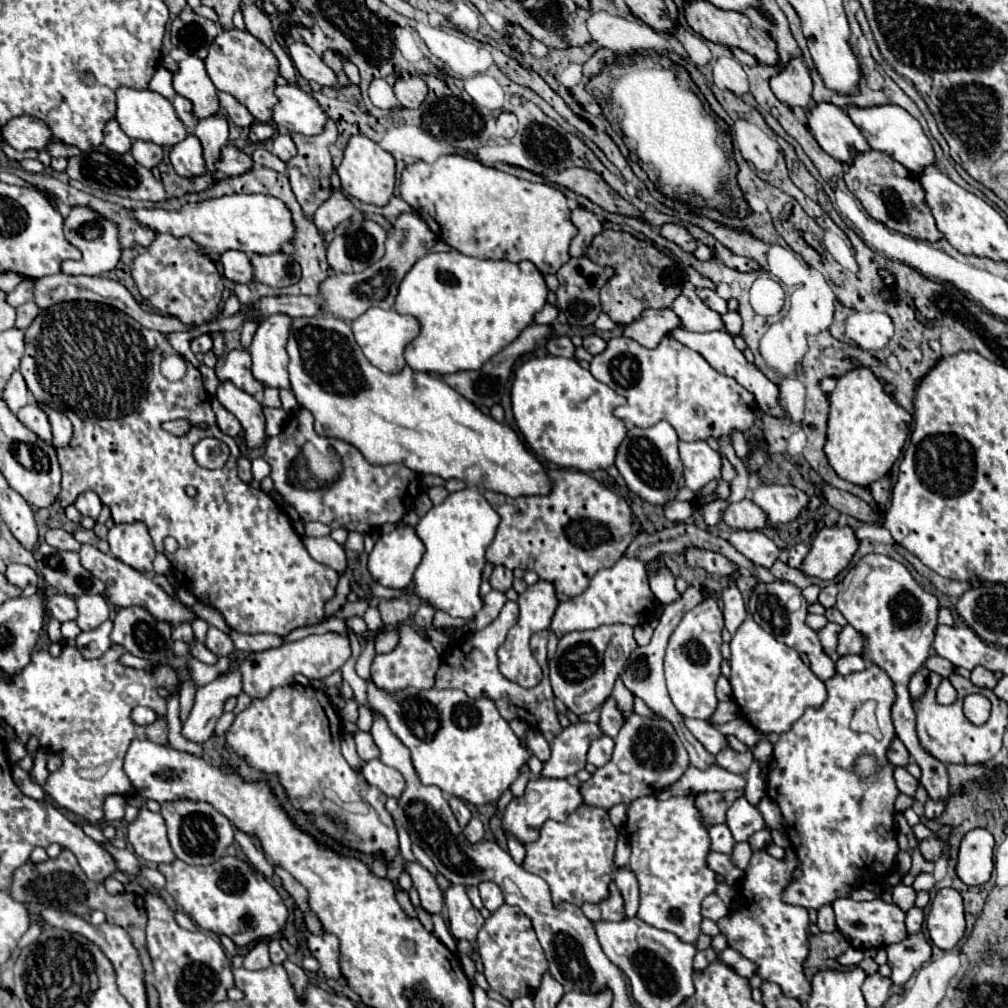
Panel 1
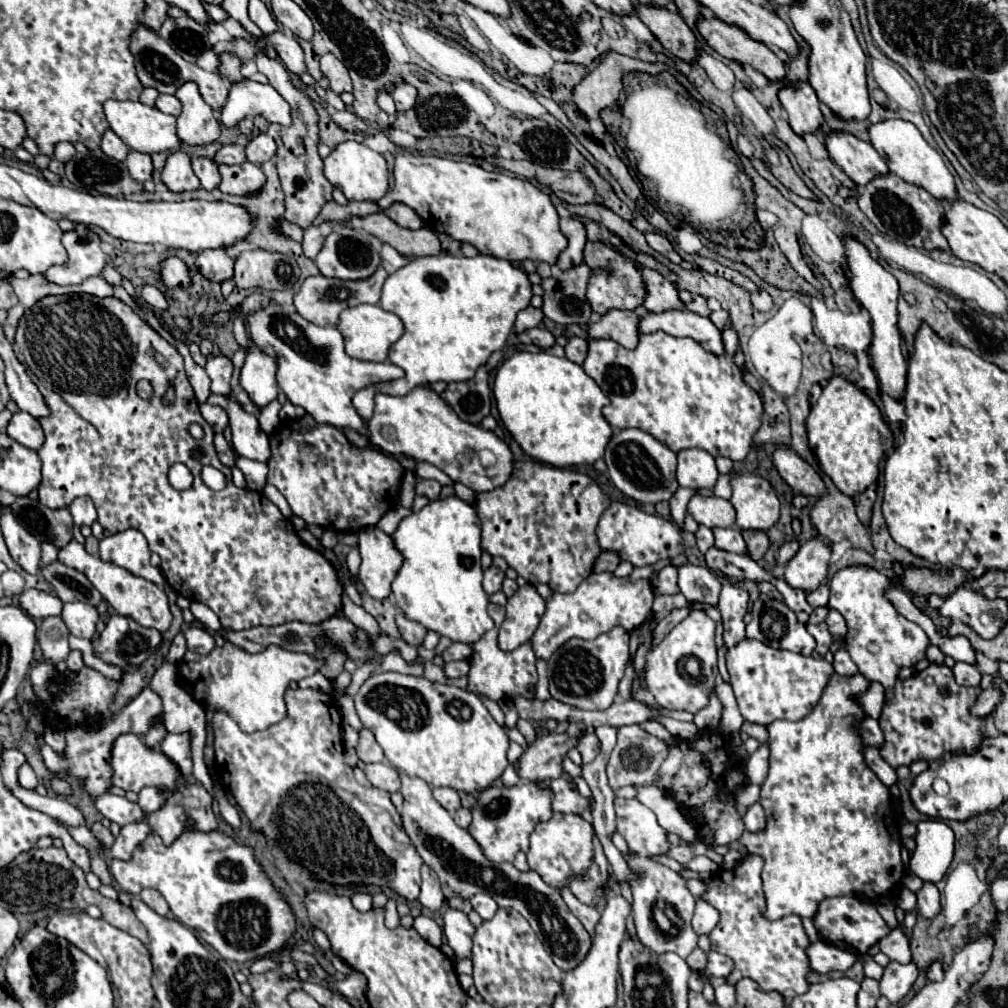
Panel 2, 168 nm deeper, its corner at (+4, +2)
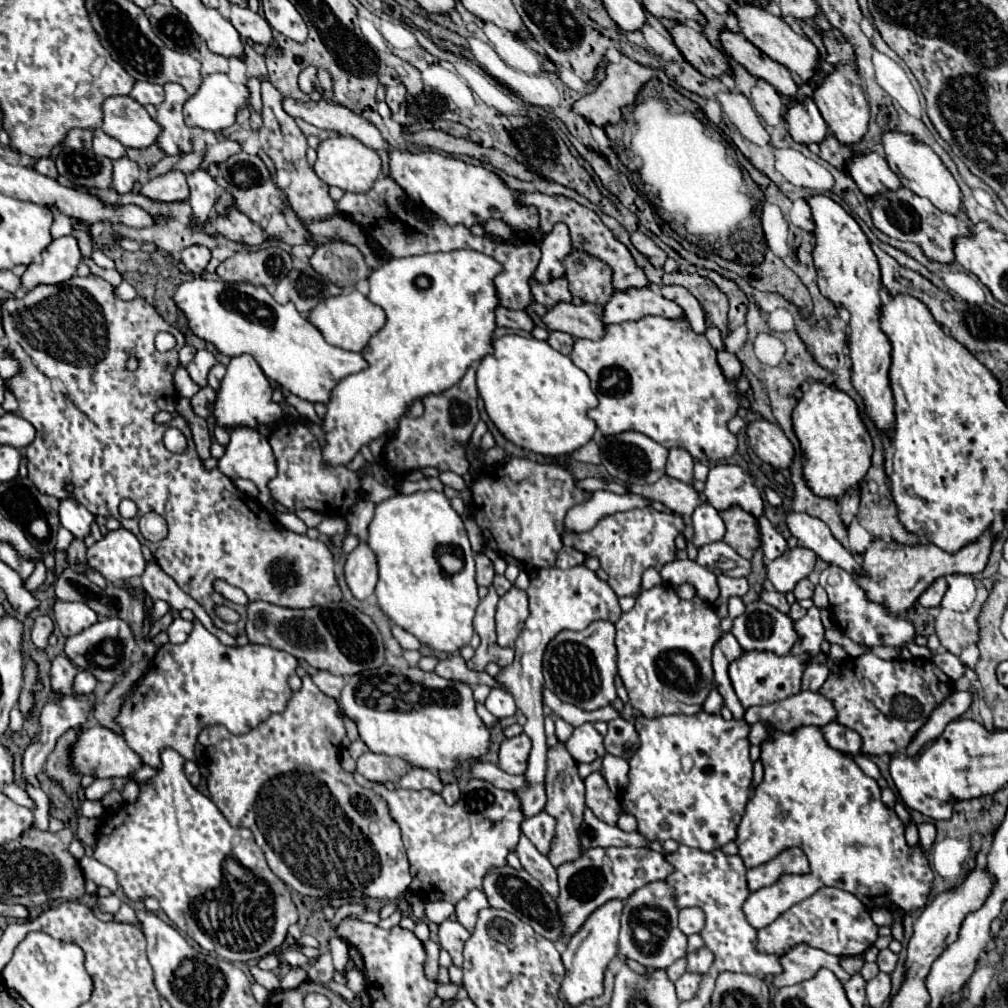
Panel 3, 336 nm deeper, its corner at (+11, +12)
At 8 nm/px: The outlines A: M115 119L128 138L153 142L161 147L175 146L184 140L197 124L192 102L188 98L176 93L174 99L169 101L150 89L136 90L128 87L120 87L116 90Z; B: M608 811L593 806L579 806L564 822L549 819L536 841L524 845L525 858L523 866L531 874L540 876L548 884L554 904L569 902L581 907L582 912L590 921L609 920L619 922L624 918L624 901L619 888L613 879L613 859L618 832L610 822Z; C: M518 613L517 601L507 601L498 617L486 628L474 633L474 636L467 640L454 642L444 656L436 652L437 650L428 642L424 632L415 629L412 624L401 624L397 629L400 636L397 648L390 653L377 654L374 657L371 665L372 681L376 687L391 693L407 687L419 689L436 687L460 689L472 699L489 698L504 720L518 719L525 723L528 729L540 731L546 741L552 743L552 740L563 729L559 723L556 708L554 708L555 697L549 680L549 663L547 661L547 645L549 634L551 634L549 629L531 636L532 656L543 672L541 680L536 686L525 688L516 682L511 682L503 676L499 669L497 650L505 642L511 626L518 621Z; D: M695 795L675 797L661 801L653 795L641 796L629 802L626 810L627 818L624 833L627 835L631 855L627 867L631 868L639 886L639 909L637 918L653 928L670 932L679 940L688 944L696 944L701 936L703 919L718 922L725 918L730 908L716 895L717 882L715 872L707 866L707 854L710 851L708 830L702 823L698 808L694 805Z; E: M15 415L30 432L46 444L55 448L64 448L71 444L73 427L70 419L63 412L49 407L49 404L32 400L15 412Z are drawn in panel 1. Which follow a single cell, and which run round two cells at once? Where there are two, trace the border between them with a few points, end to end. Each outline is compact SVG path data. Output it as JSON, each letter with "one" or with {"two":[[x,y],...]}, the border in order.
{"A":{"two":[[171,101],[177,118],[190,130]]},"B":{"two":[[613,879],[607,885],[608,893],[604,899],[595,903],[585,902],[581,907]]},"C":{"two":[[443,656],[434,676],[435,686]]},"D":{"two":[[714,893],[710,893],[700,904],[700,914],[703,918]]},"E":{"two":[[36,402],[36,405],[47,418],[53,444]]}}

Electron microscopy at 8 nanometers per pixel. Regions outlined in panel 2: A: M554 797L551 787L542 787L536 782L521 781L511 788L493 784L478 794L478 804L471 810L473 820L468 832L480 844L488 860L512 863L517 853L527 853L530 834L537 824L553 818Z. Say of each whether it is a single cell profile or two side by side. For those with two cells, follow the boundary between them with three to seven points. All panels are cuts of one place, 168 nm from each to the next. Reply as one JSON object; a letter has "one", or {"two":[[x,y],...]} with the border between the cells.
{"A":"one"}

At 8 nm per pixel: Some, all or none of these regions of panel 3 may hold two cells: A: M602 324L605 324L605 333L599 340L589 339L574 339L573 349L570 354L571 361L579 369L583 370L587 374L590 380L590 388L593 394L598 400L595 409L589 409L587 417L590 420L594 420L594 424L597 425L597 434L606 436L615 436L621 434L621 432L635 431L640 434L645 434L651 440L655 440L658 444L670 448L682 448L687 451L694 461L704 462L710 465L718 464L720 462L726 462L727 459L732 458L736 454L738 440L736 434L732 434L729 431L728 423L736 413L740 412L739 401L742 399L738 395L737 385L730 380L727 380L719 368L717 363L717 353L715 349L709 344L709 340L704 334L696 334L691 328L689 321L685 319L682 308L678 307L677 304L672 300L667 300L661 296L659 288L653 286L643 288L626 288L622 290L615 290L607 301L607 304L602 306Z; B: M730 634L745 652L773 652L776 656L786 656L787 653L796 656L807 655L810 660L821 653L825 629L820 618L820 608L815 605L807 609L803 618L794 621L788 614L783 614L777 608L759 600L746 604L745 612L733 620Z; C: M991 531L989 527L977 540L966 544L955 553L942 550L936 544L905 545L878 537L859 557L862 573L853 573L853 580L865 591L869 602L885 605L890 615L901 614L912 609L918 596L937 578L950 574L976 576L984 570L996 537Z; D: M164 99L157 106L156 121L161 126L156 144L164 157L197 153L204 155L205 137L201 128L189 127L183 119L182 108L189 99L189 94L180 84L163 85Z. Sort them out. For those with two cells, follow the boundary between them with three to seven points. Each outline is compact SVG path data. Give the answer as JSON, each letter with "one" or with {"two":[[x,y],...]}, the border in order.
{"A":{"two":[[683,317],[670,318],[660,315],[645,315],[639,319],[605,325]]},"B":{"two":[[794,621],[793,630],[797,638],[788,650],[789,652]]},"C":"one","D":"one"}

